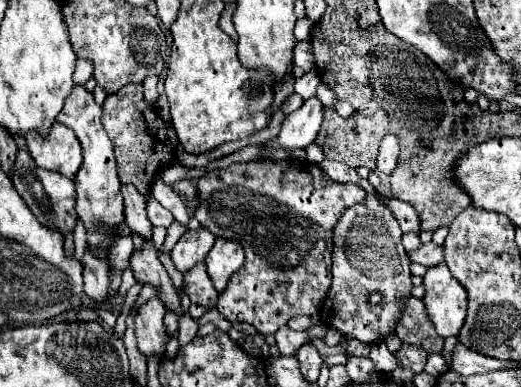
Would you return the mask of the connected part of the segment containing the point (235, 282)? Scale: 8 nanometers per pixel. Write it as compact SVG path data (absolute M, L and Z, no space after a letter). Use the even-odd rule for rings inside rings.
M289 158L289 160L263 160L263 162L249 162L249 164L231 164L225 170L211 170L205 176L201 176L199 178L199 206L195 210L195 218L199 220L201 228L209 230L213 236L239 242L243 246L243 250L245 250L245 264L239 270L239 274L231 278L227 290L219 294L217 310L229 322L247 322L247 324L255 326L255 330L259 334L275 334L281 326L285 326L297 314L307 314L307 316L317 314L319 308L323 306L325 294L329 292L329 286L331 286L331 270L329 268L331 268L331 252L333 252L333 240L331 240L333 238L333 226L335 226L337 218L343 214L345 208L349 208L349 206L353 206L357 202L363 202L363 200L365 200L365 190L359 184L339 184L339 182L333 182L327 174L323 174L319 170L317 164L307 162L307 160L297 160L297 158Z

